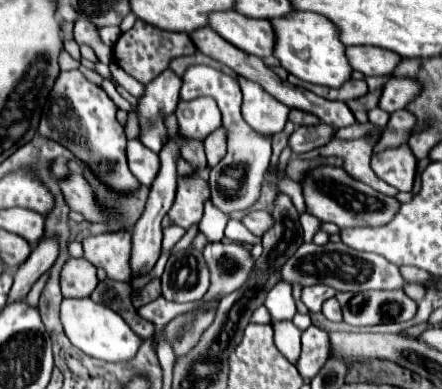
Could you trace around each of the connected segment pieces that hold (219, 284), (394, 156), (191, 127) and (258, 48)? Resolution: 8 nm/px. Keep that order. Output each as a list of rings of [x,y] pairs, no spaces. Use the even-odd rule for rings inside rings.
[[[209,242],[203,250],[203,258],[211,274],[211,286],[197,304],[211,302],[215,298],[221,300],[223,296],[239,290],[257,270],[255,258],[239,242]]]
[[[405,146],[385,150],[371,158],[373,172],[387,184],[395,186],[399,192],[411,192],[413,178],[415,178],[417,158]]]
[[[213,98],[181,102],[177,106],[175,116],[179,122],[179,142],[205,140],[211,132],[221,128],[221,114]]]
[[[213,14],[211,28],[239,50],[267,58],[275,50],[275,30],[269,20],[235,14]]]

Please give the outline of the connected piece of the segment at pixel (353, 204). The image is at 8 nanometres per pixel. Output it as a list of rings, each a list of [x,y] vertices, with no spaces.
[[[319,164],[317,168],[309,170],[303,176],[301,182],[303,188],[303,198],[307,204],[307,212],[319,218],[321,222],[333,222],[339,228],[355,228],[355,226],[375,226],[389,222],[399,208],[399,202],[391,196],[379,194],[377,190],[369,188],[363,182],[353,180],[343,168],[329,166],[329,164]]]

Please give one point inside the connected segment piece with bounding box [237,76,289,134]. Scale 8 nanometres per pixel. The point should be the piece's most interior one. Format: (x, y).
(262, 112)

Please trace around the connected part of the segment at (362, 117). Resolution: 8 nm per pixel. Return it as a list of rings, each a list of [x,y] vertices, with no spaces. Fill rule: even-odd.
[[[377,90],[377,92],[369,92],[367,96],[363,96],[363,98],[359,98],[359,100],[353,100],[353,102],[347,104],[347,106],[353,110],[353,116],[357,118],[357,122],[365,124],[365,122],[369,122],[367,112],[377,106],[377,100],[379,100],[379,90]]]

